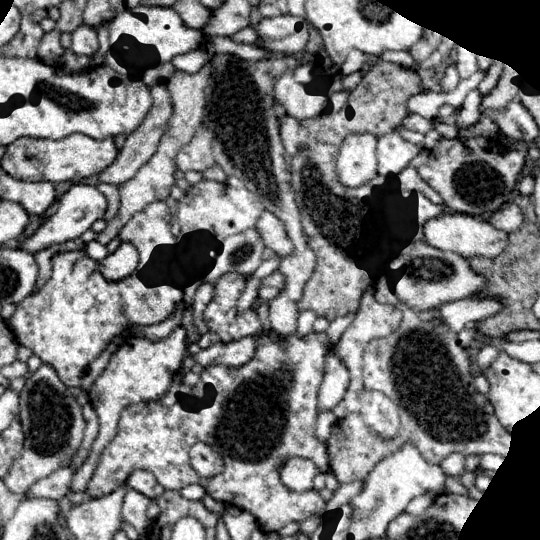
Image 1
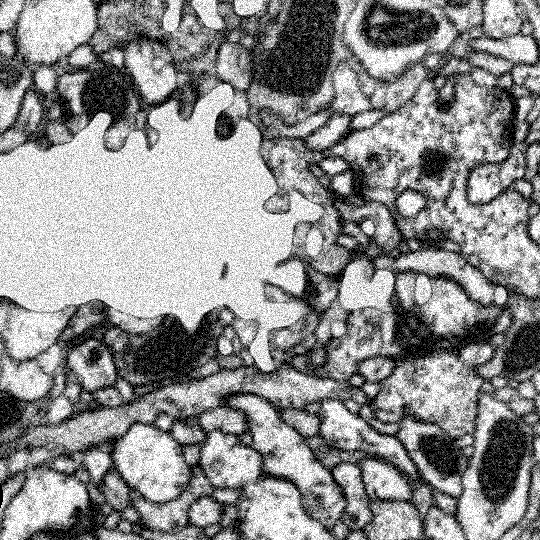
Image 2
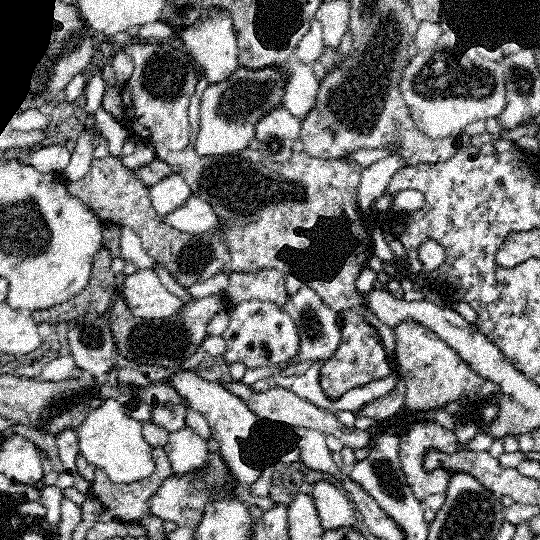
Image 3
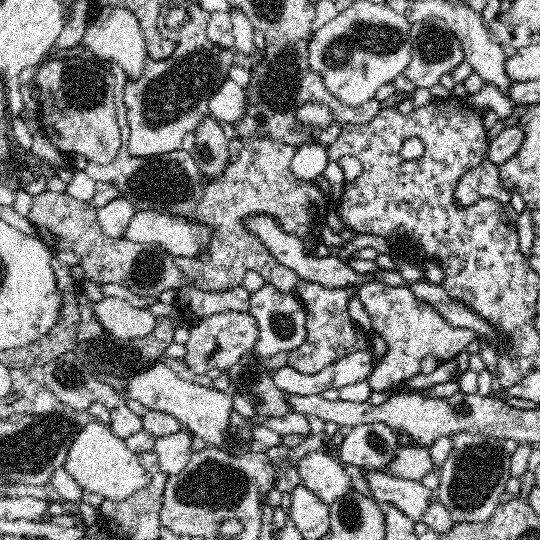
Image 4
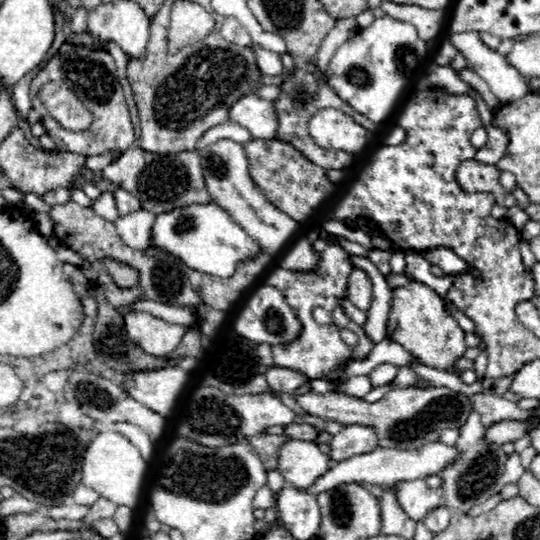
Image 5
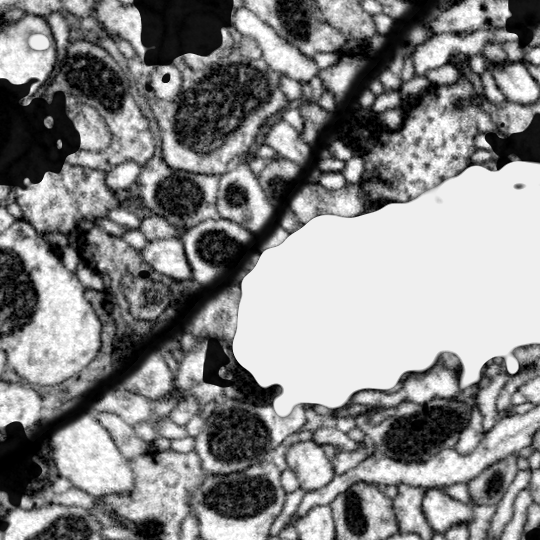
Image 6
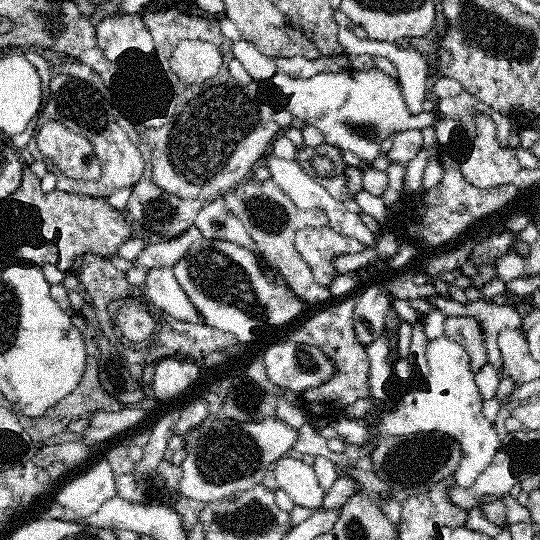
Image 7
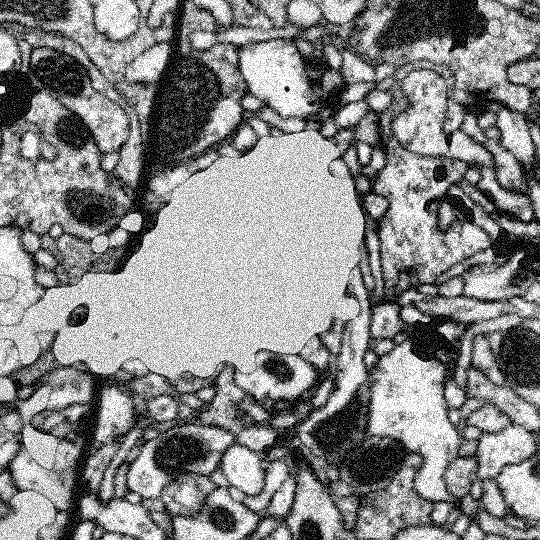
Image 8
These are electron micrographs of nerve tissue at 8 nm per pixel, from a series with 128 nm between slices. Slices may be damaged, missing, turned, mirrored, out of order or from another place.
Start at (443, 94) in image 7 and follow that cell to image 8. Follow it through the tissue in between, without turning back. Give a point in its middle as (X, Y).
(386, 70)

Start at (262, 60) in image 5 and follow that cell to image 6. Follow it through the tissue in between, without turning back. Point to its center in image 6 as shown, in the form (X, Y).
(292, 87)

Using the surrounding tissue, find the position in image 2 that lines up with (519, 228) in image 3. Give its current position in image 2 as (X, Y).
(489, 157)

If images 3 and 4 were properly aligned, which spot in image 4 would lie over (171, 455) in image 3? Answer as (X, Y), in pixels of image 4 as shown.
(164, 467)

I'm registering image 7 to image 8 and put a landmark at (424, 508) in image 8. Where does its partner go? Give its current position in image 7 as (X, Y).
(471, 508)

